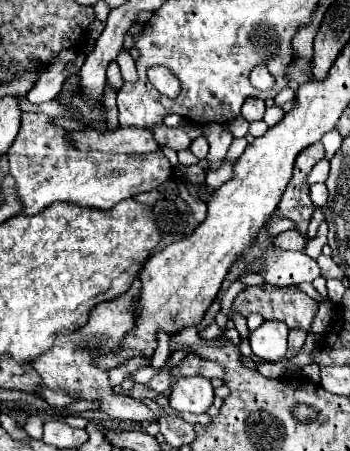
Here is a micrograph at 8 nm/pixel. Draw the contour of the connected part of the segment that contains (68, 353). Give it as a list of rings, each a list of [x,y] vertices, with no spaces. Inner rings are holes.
[[[137,276],[127,292],[123,292],[121,296],[117,296],[113,300],[97,304],[89,312],[89,320],[83,328],[79,328],[77,332],[57,336],[55,344],[49,348],[49,352],[35,358],[31,362],[31,366],[41,376],[43,386],[47,386],[51,390],[65,390],[75,400],[97,402],[99,410],[109,414],[111,418],[119,418],[119,420],[158,420],[163,416],[170,415],[179,416],[193,425],[207,426],[210,423],[213,424],[212,418],[207,413],[196,415],[189,412],[177,412],[169,406],[160,408],[158,411],[152,411],[144,403],[140,404],[139,401],[131,397],[115,394],[113,388],[111,388],[107,370],[95,366],[99,356],[111,354],[111,350],[119,350],[119,346],[123,346],[123,338],[127,338],[127,334],[131,330],[135,330],[135,318],[139,316],[139,286],[141,286],[141,282],[139,282],[139,276]]]

